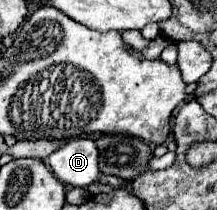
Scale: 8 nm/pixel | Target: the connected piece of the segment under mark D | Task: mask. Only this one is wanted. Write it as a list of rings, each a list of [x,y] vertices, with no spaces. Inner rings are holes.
[[[75,138],[47,156],[47,164],[53,174],[63,182],[79,188],[87,188],[99,182],[99,150],[93,138]]]

